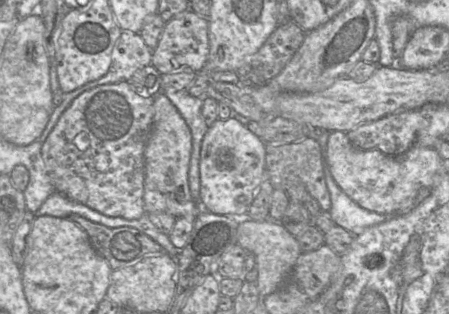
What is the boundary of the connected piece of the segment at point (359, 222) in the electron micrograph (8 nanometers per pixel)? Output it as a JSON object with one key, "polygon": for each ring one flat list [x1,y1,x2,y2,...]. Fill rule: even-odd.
{"polygon":[[326,130,317,141,321,149,321,156,327,189,330,194,331,207,329,213,336,225,349,231,354,236,362,234,368,227,386,222,401,215,397,213,378,214,369,211,357,204,333,178,327,163,326,148,329,135,332,131]]}

